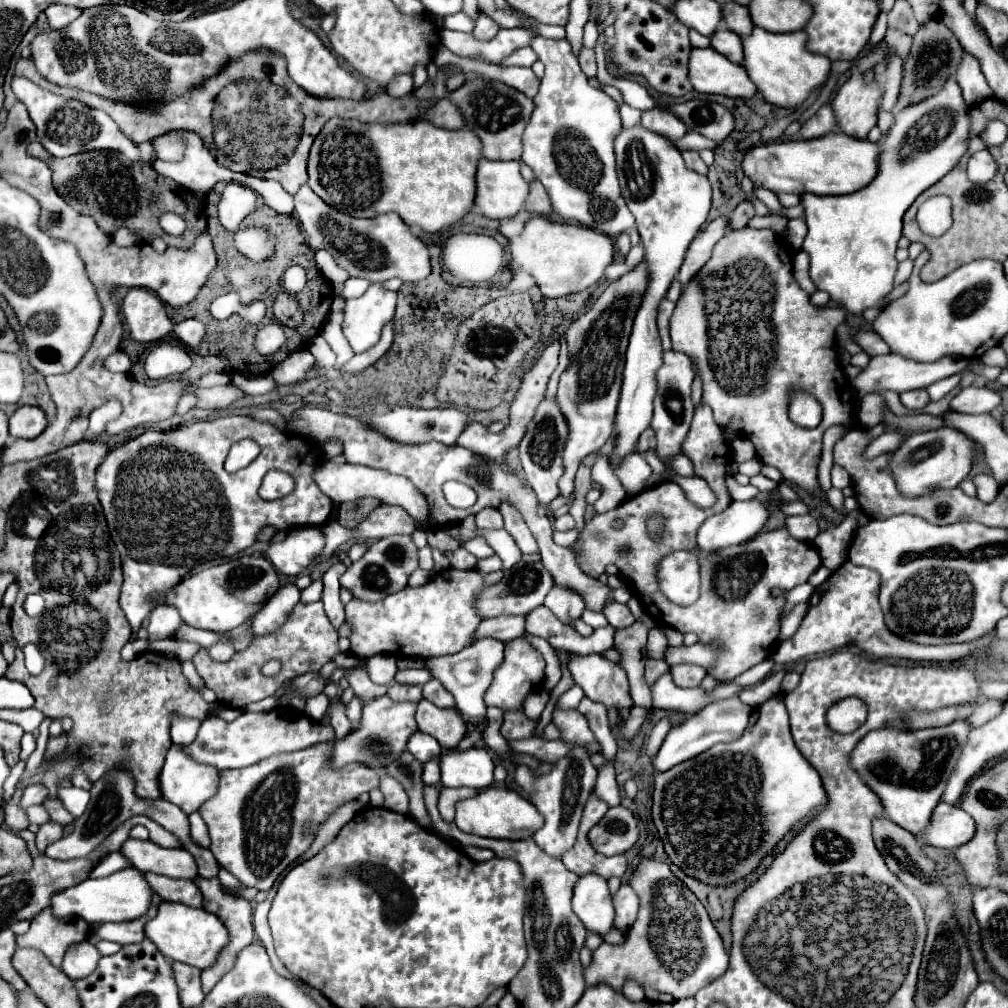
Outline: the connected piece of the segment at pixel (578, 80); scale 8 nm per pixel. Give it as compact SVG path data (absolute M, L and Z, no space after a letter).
M536 36L530 48L544 62L546 74L542 78L540 92L534 96L534 104L536 104L534 114L524 130L522 162L536 172L538 180L548 190L554 212L560 218L576 220L592 230L608 234L610 238L614 238L620 232L628 232L630 228L634 228L634 218L620 194L616 164L614 164L614 146L612 146L616 132L620 132L622 128L616 102L602 90L590 86L586 74L582 72L576 56L570 50L568 40L548 40L548 38Z

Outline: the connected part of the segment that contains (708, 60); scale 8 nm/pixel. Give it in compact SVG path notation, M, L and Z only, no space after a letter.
M692 48L688 78L694 90L702 94L724 94L744 100L756 94L756 86L746 70L724 58L714 48Z

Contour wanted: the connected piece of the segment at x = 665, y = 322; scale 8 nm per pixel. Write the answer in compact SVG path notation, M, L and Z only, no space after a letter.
M666 298L658 306L658 330L660 330L664 350L670 350L670 316L674 308L676 308L676 302L670 302Z

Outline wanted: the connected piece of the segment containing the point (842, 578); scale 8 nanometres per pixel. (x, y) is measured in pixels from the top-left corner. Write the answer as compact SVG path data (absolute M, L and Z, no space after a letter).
M844 562L824 584L818 586L810 598L810 608L796 630L796 634L782 642L778 650L774 650L772 658L780 664L796 662L802 658L818 656L824 652L834 652L834 648L844 648L848 644L858 646L864 652L872 652L872 656L878 658L910 658L910 660L960 660L976 646L986 646L994 640L994 634L988 634L980 638L980 642L964 644L964 646L914 646L912 642L904 642L902 638L896 638L886 626L882 618L882 610L878 604L878 592L880 592L880 574L872 568L856 566L852 562Z

